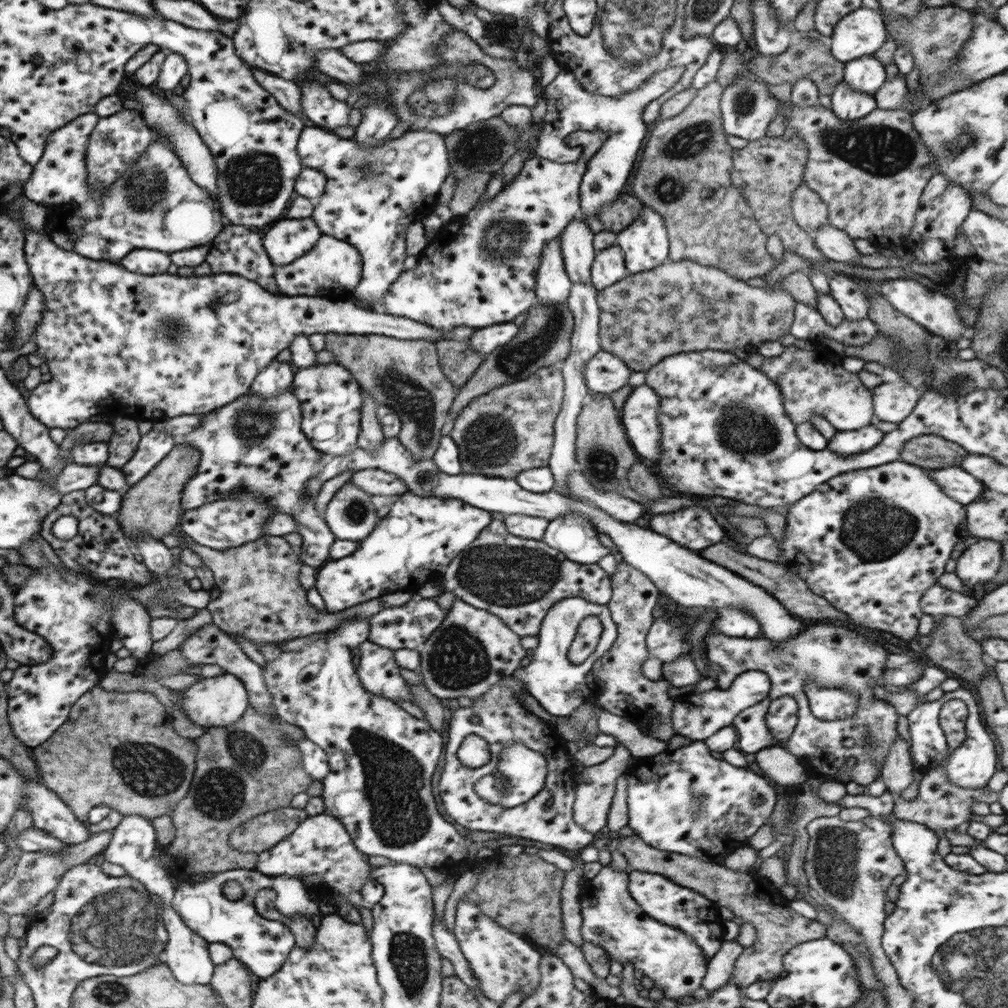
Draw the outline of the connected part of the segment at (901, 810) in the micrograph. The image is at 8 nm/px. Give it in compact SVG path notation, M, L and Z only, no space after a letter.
M943 762L939 764L938 768L934 768L934 771L924 775L924 778L920 780L920 790L918 791L918 796L912 800L906 800L900 795L894 798L893 814L888 818L920 823L931 828L937 834L956 829L962 822L970 822L970 815L974 814L970 811L970 804L974 804L974 802L991 804L996 802L999 797L999 792L988 789L988 786L982 789L966 789L950 783L946 777Z

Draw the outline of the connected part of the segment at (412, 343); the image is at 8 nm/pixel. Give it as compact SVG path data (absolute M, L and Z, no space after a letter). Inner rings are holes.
M328 333L324 338L325 349L332 352L334 363L347 368L359 382L359 386L367 390L378 404L388 405L400 417L401 431L397 437L398 441L416 460L423 462L432 459L442 437L441 428L448 420L450 407L458 391L442 372L435 343L426 340L398 340L381 334Z

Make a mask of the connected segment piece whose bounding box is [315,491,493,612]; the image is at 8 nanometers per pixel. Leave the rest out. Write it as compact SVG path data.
M409 491L399 495L389 513L374 530L359 541L357 549L344 558L328 560L315 575L315 589L324 599L330 612L340 612L363 602L396 592L417 593L423 584L436 582L442 577L450 561L462 552L491 523L490 511L472 506L459 498L416 496Z

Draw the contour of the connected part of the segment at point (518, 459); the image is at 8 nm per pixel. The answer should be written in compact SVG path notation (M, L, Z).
M552 365L538 369L524 380L499 386L471 400L455 418L450 438L459 450L462 470L466 474L515 479L521 472L531 468L544 468L554 446L554 425L563 403L565 380L561 369Z

